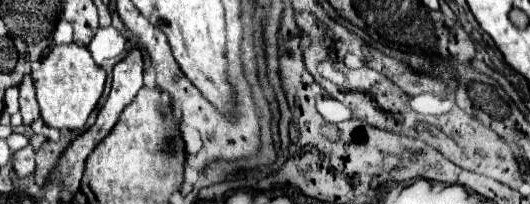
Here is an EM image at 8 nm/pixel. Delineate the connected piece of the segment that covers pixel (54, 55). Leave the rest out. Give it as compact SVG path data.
M75 42L51 48L51 52L33 68L31 78L37 90L41 118L47 126L57 130L83 128L105 86L105 70L93 64L93 58L85 46Z

